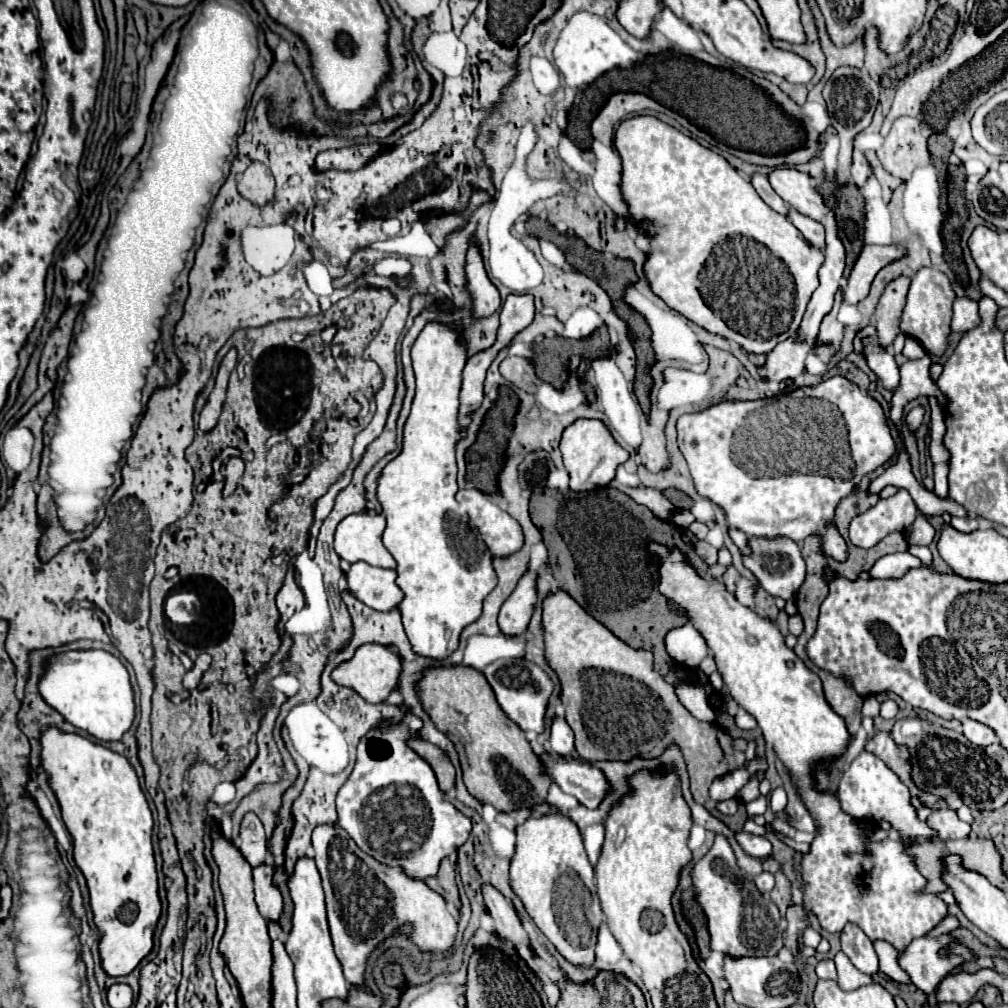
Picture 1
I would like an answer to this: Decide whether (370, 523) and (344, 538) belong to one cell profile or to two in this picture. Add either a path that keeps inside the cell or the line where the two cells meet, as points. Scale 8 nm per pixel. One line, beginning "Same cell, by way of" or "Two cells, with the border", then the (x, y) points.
Same cell, by way of (356, 528)

